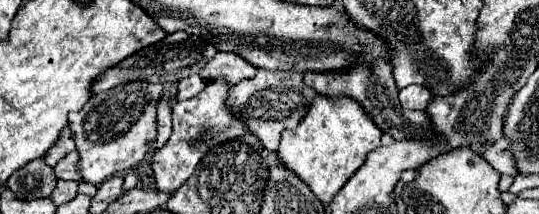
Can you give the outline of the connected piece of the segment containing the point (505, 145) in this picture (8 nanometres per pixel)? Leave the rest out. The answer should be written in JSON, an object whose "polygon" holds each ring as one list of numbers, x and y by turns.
{"polygon":[[501,137,497,143,493,143,483,153,483,159,487,159,491,163,491,167,497,169,499,173,515,177,517,175,517,159,513,157,511,145,513,145,513,141,509,141,507,137]]}

